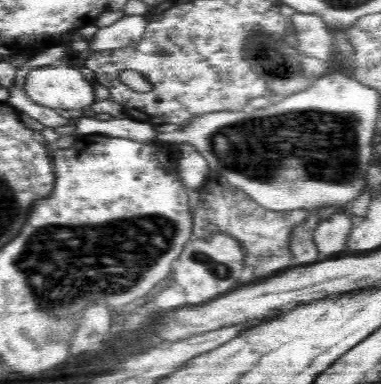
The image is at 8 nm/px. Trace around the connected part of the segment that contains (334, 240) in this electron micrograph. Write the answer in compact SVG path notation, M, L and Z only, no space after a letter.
M335 212L328 219L321 220L313 236L313 241L321 254L335 254L345 250L354 217L349 213Z

